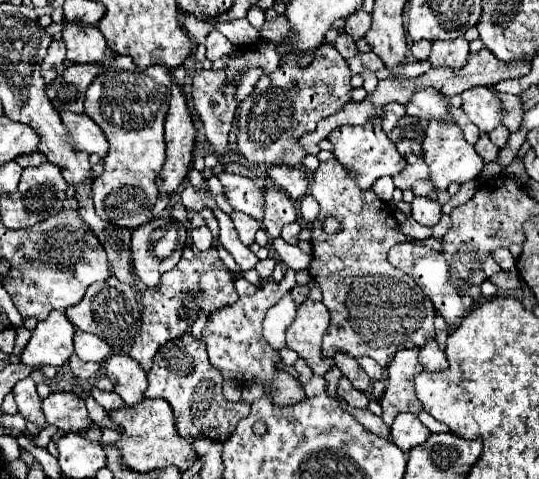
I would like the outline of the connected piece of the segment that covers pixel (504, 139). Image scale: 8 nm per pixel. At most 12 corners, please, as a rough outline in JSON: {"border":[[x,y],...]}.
{"border":[[498,126],[488,136],[498,148],[508,144],[506,126]]}

